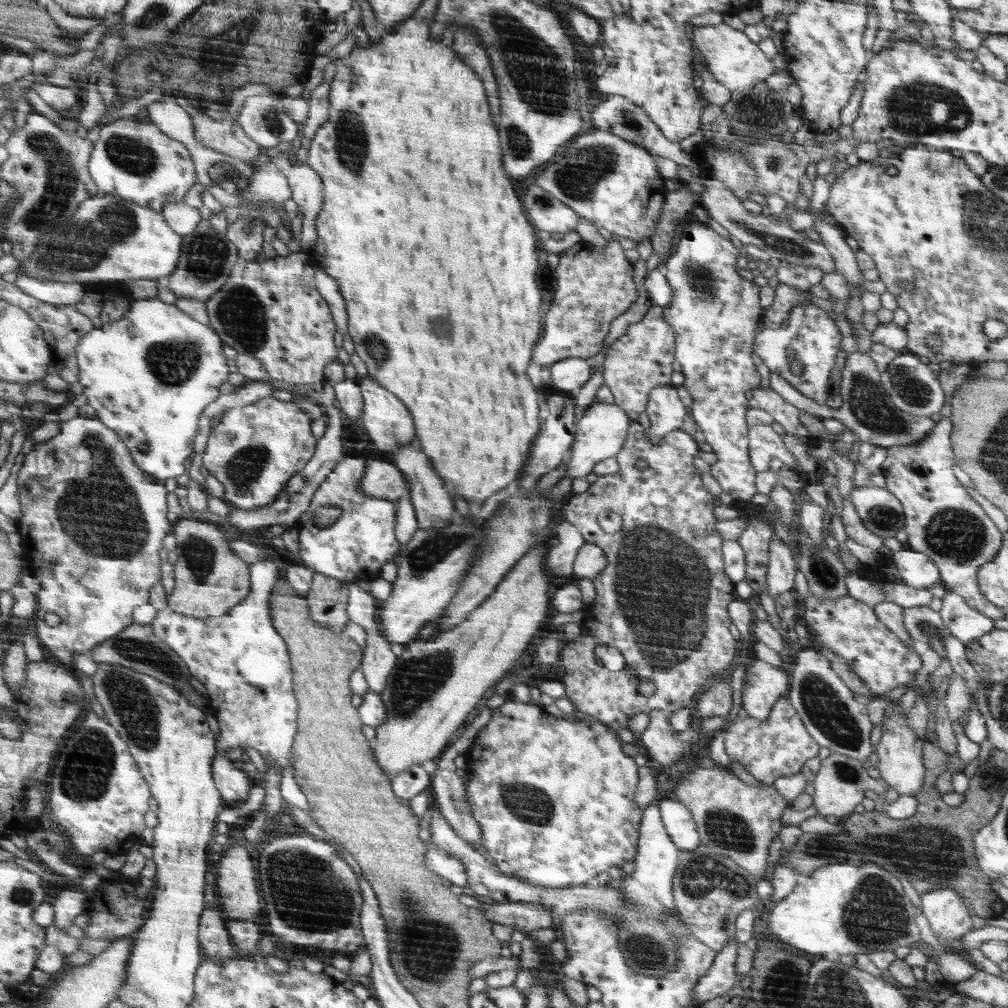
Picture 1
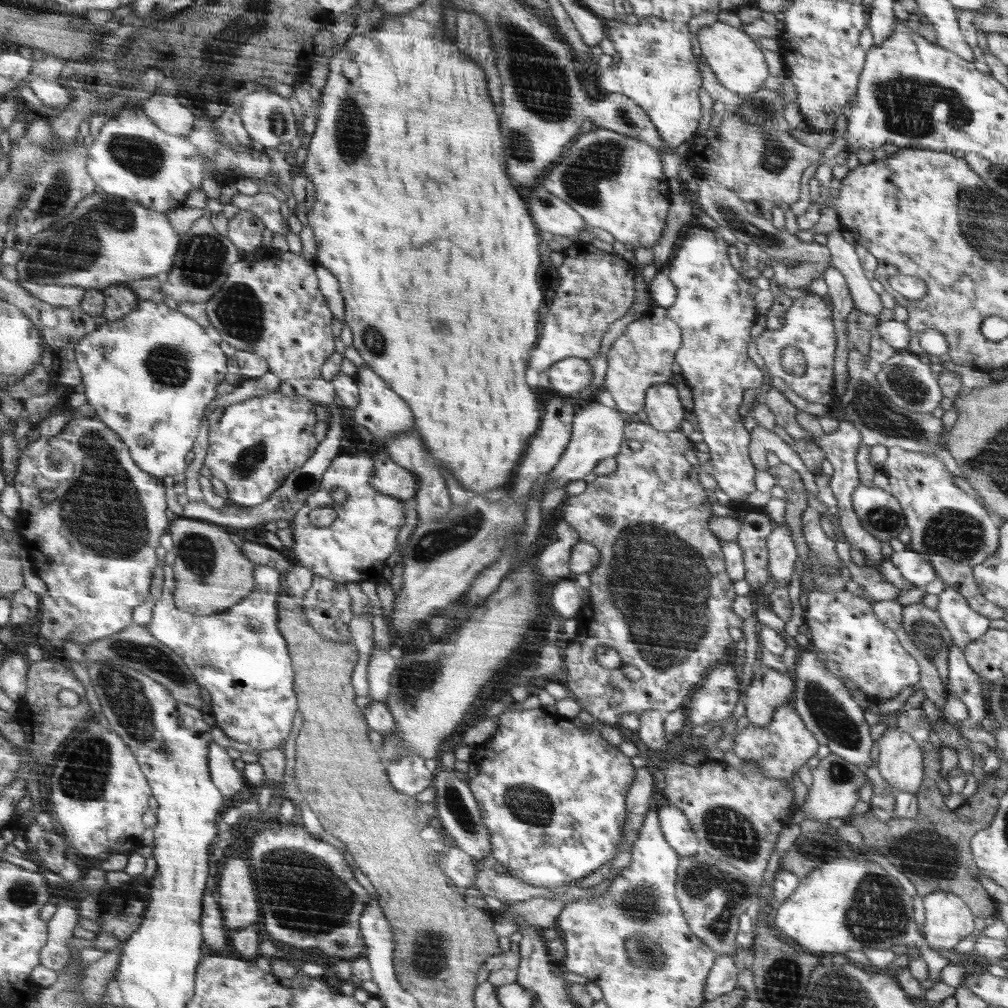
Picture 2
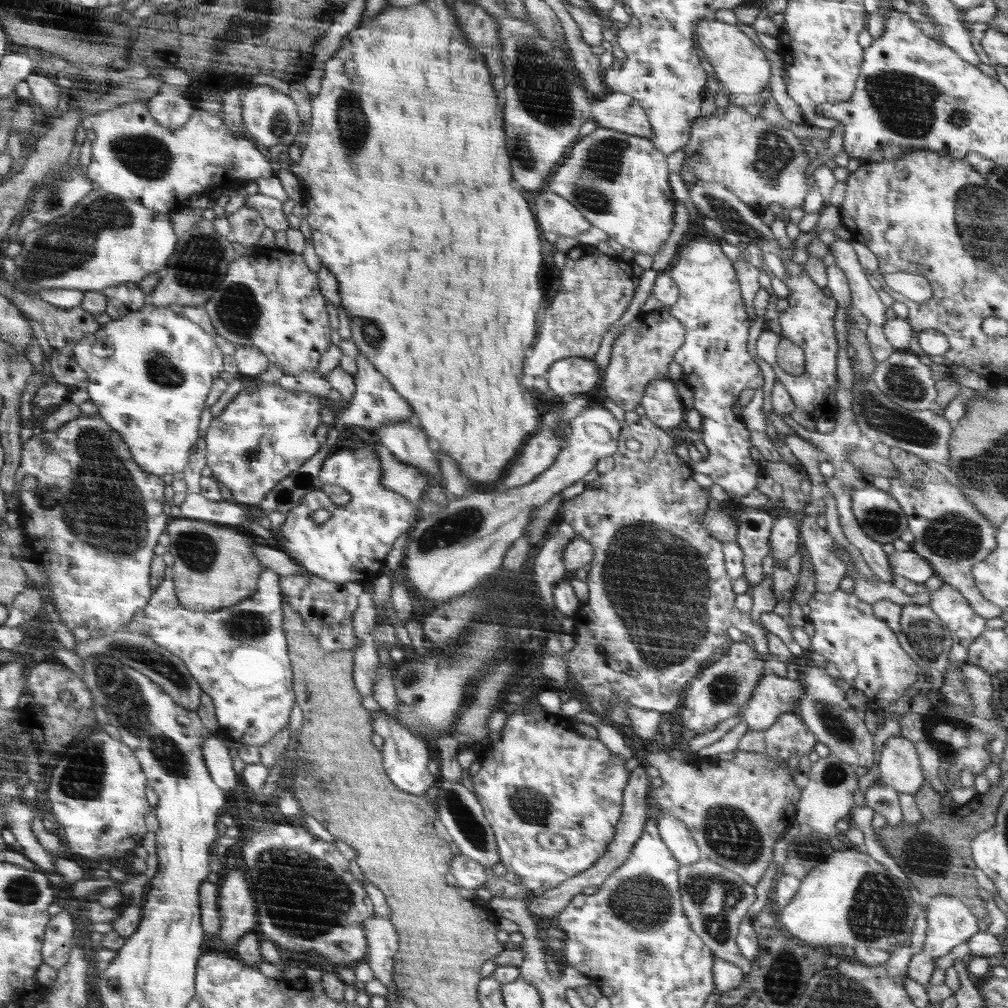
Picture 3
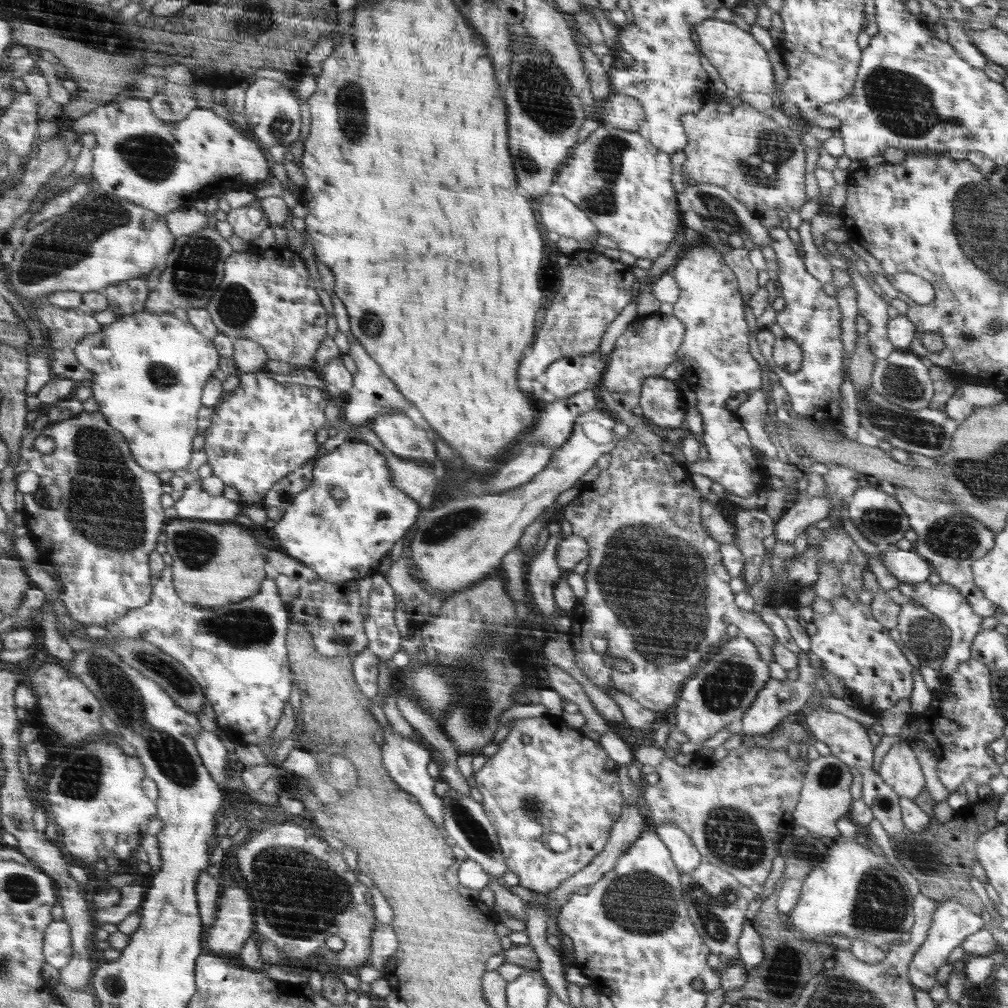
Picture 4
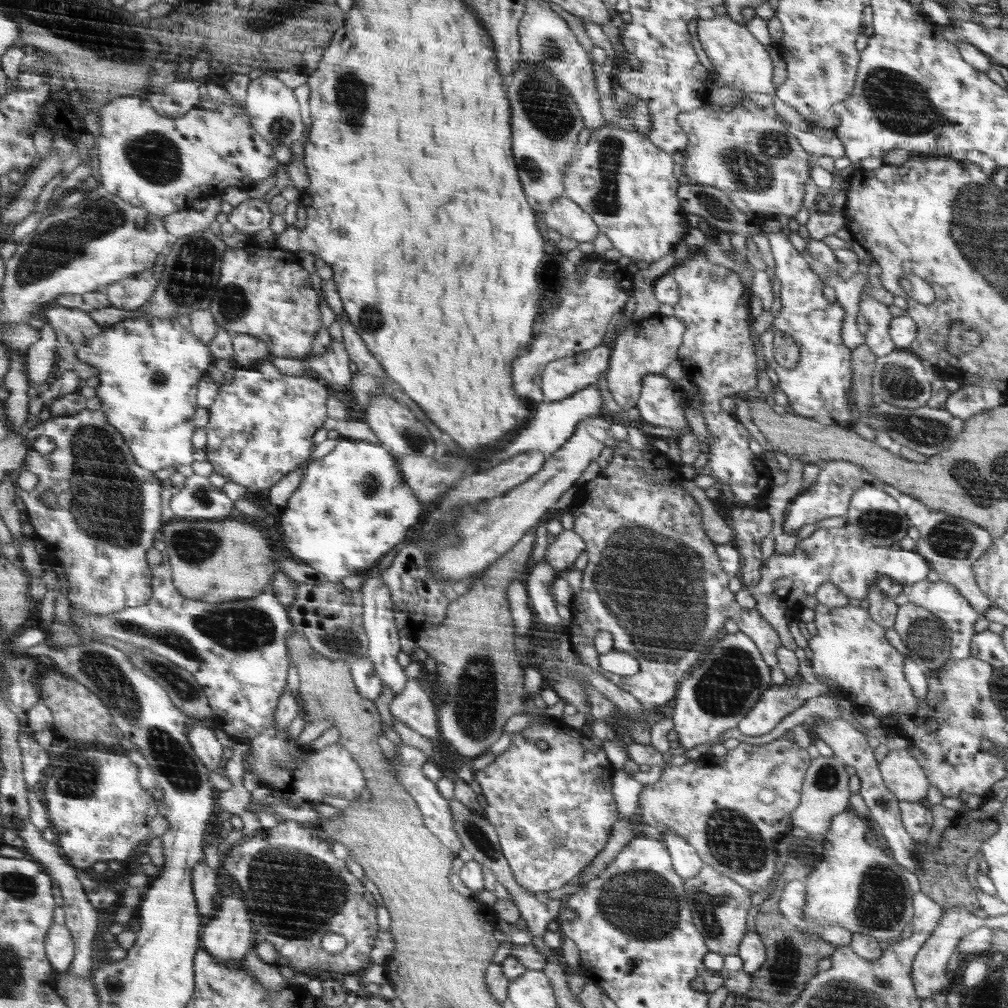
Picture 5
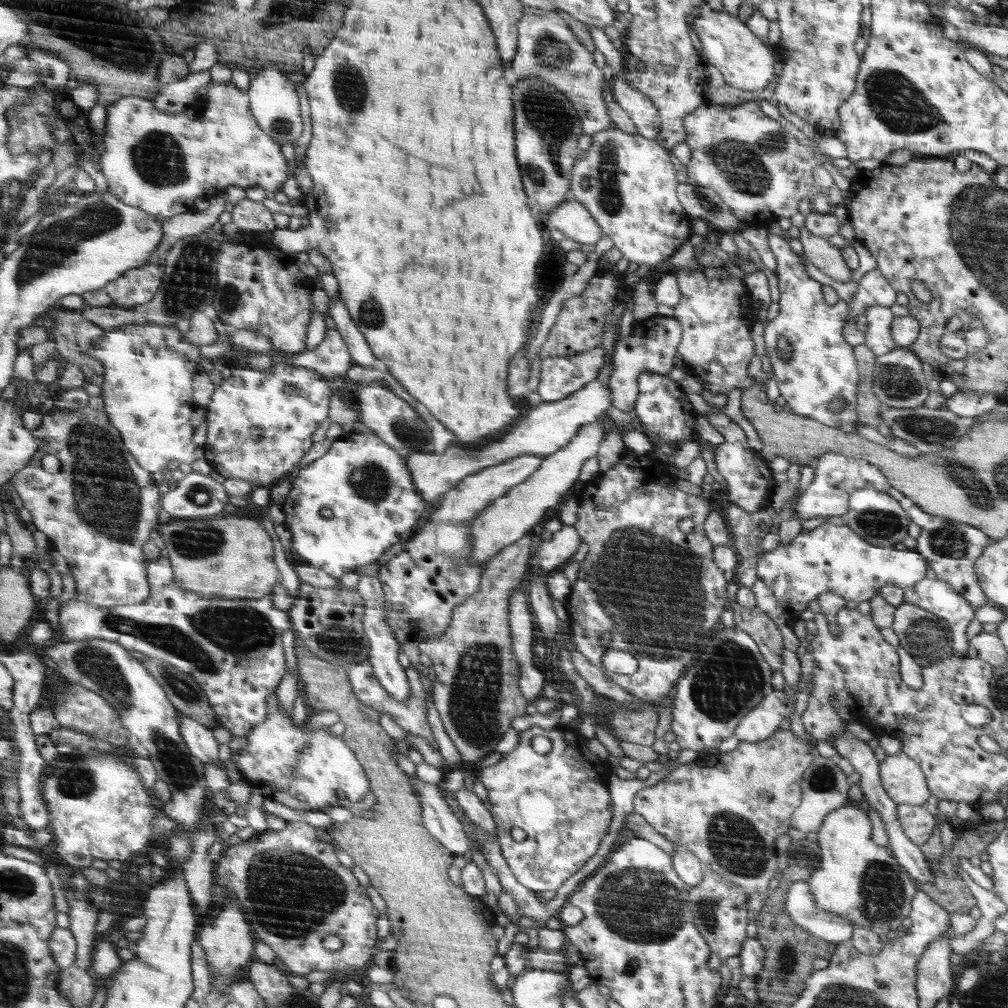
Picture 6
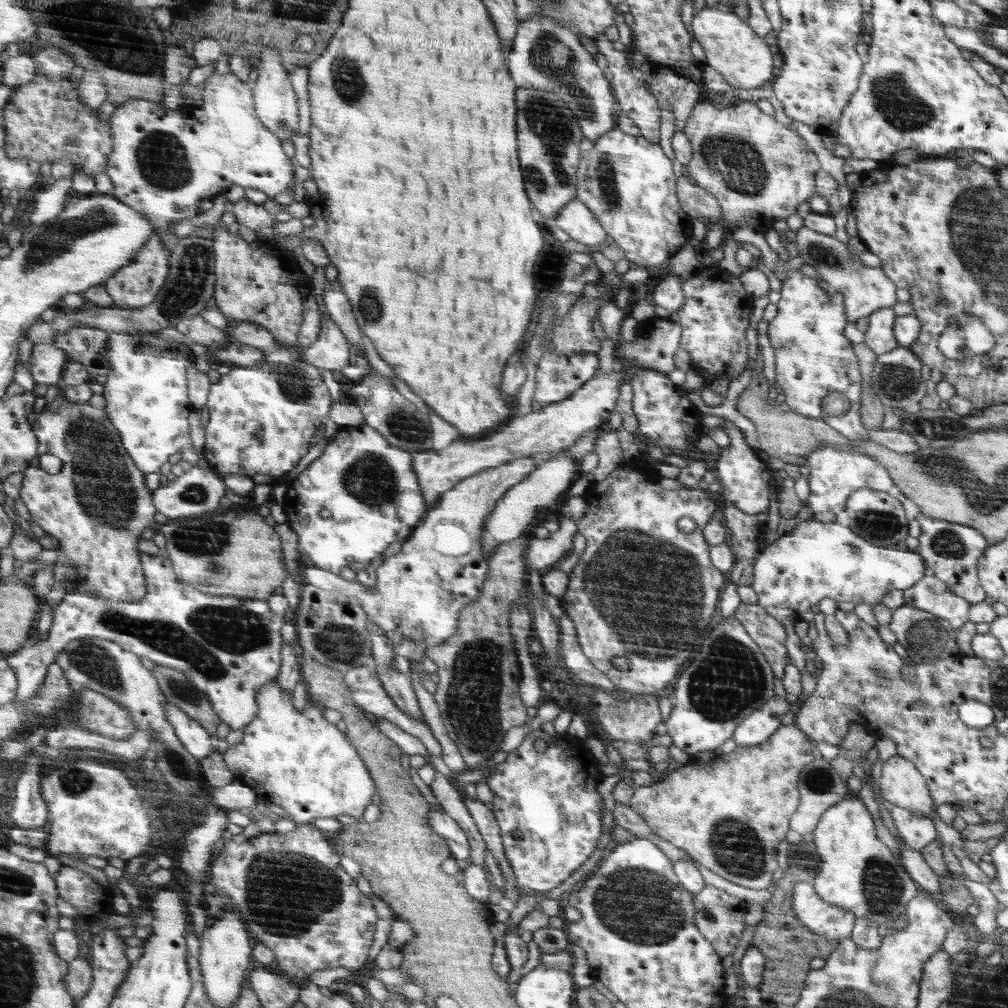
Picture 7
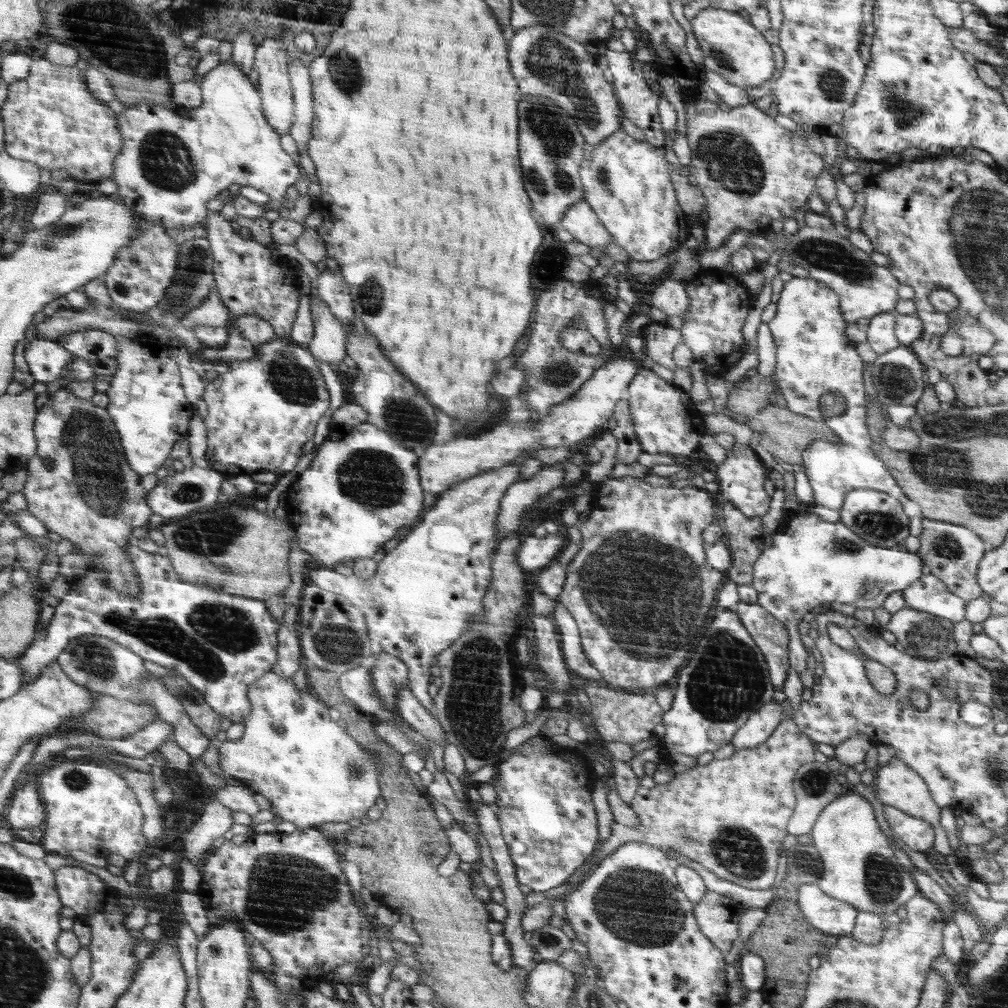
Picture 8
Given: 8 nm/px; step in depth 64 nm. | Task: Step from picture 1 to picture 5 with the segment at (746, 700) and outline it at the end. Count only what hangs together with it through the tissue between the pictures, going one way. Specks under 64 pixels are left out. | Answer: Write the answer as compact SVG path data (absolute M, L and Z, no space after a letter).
M798 647L795 651L799 662L799 671L797 674L800 676L797 681L785 682L782 685L771 685L763 692L762 698L755 704L754 708L748 712L747 716L740 721L737 726L738 730L743 735L750 737L758 737L768 734L774 727L794 710L798 710L805 704L806 700L814 696L824 695L828 687L826 683L818 681L813 668L811 667L811 658L809 652Z

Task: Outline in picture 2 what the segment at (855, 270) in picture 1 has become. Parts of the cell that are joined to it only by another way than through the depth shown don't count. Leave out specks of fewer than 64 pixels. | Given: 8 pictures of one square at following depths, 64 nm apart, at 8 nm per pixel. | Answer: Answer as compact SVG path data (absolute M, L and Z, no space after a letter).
M832 231L827 235L826 248L831 255L831 266L844 275L857 310L878 316L884 307L879 294L872 290L871 281L864 275L854 245L848 243L840 231Z

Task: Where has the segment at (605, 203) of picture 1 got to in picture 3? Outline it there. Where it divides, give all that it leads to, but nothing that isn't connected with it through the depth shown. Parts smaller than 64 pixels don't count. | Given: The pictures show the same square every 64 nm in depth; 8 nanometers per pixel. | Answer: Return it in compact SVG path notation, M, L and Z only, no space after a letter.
M597 126L569 150L548 188L573 203L592 227L601 228L636 253L654 258L674 228L677 198L668 186L666 156L641 136Z

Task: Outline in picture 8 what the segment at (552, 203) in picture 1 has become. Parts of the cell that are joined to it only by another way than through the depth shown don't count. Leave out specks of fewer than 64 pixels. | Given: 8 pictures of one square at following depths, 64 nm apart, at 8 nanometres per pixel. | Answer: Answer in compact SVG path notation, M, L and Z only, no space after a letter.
M583 200L567 210L558 226L568 230L574 239L589 247L608 245L614 241L610 231L600 222L599 215Z

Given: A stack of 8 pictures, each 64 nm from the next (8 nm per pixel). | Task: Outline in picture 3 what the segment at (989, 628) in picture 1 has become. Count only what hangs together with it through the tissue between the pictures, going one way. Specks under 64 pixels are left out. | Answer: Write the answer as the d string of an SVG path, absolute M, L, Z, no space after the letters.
M892 572L892 580L894 586L900 589L906 595L914 595L918 593L928 593L930 596L929 607L939 616L941 622L951 633L951 639L953 640L951 651L949 654L949 664L946 667L948 670L950 667L957 667L960 663L965 663L968 656L968 651L972 642L976 638L980 637L985 632L985 624L987 618L980 615L971 604L968 604L968 600L964 599L964 596L954 587L948 584L942 584L942 587L935 592L927 590L925 584L917 584L909 581L904 577L901 577L898 573Z

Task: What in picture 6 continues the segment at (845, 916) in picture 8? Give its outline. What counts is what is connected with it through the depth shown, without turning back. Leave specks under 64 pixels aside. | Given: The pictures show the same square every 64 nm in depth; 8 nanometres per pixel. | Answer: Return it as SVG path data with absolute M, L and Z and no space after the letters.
M807 881L793 882L785 894L785 916L802 929L827 942L840 944L851 941L852 923L833 912L819 910Z

